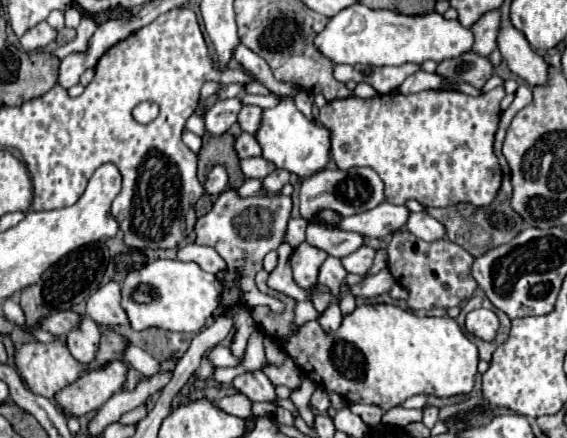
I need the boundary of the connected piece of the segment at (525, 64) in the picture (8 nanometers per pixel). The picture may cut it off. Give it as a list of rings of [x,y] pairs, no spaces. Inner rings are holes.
[[[500,27],[498,31],[498,49],[502,59],[508,63],[508,69],[522,77],[528,85],[544,85],[548,79],[548,63],[532,51],[528,39],[516,27]]]

